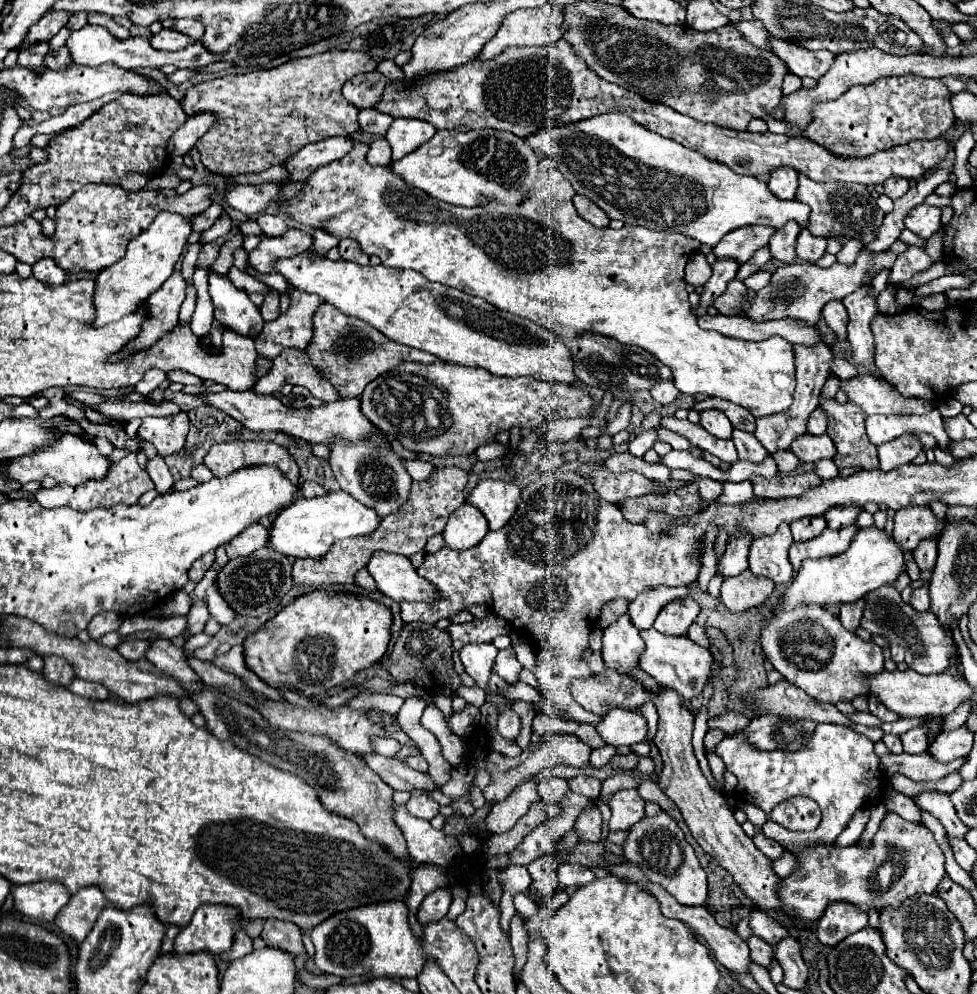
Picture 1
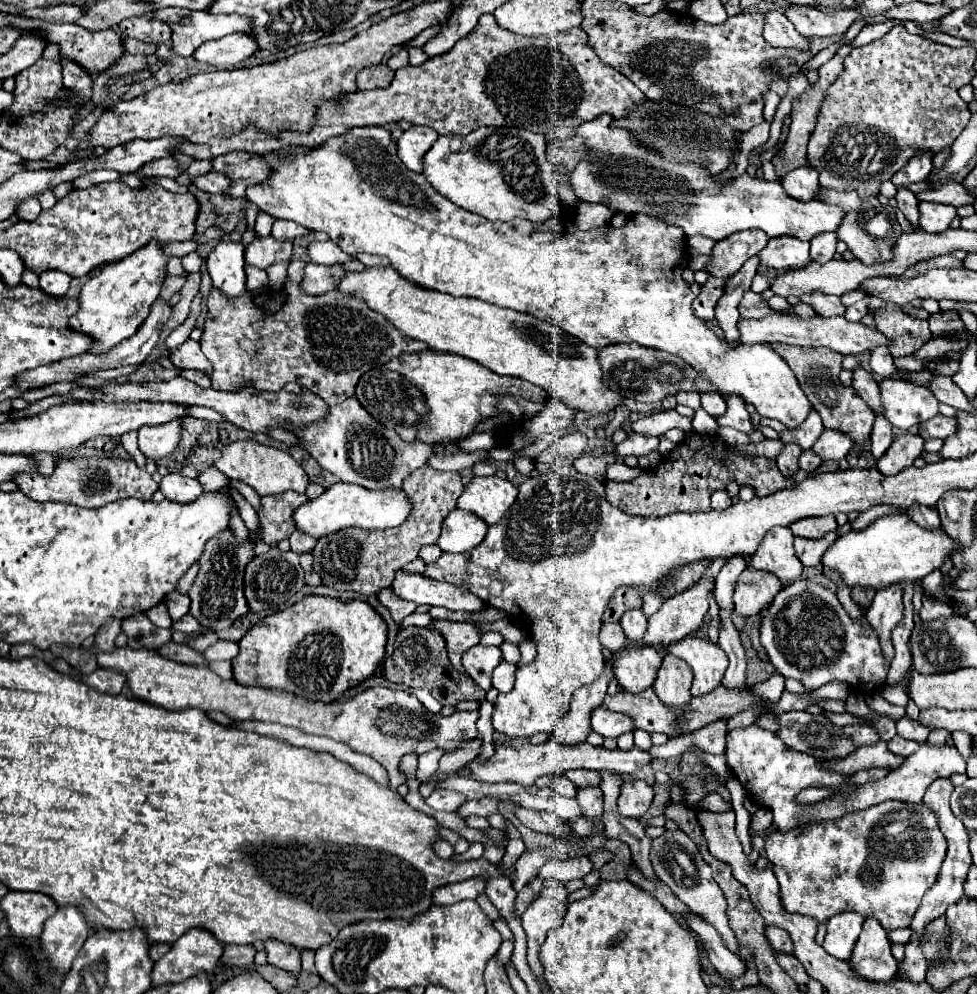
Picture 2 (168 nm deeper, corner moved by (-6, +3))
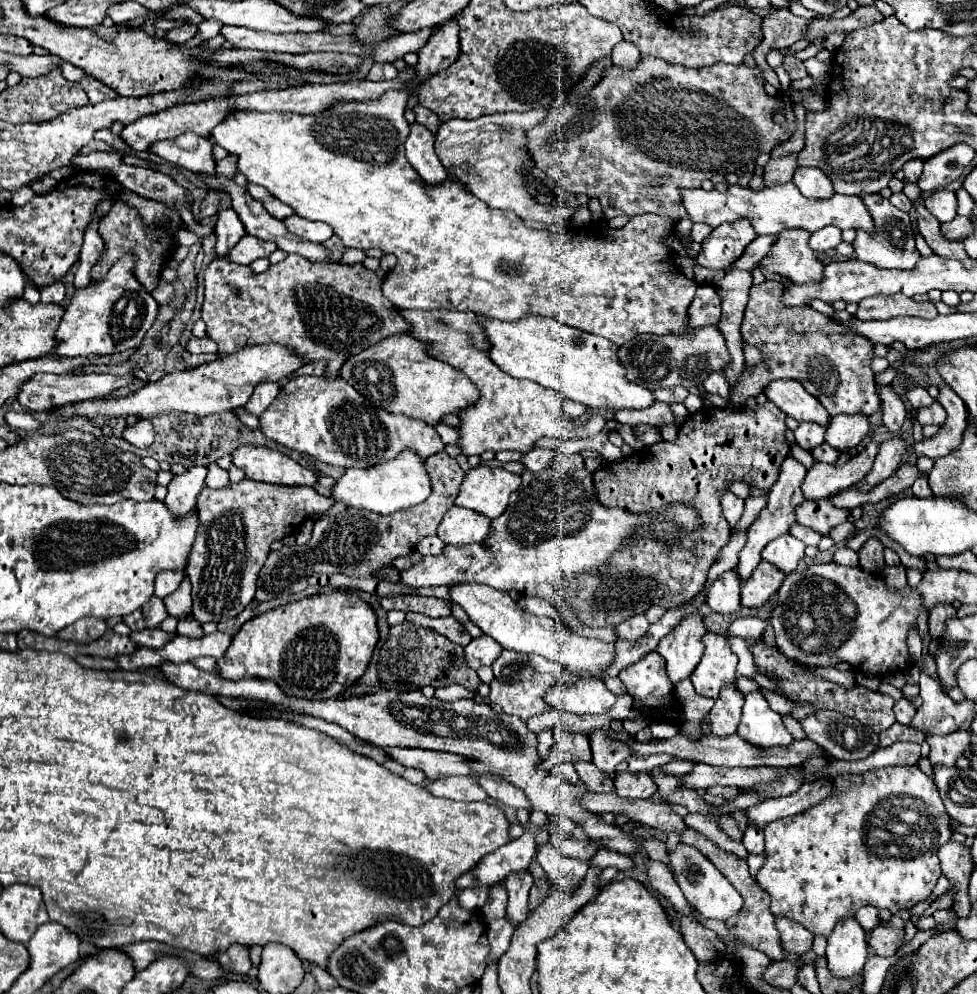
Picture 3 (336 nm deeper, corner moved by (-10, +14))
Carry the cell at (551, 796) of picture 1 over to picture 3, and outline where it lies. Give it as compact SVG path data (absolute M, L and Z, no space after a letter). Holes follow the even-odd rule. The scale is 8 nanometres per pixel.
M568 762L554 766L554 768L550 770L550 774L558 776L560 780L564 780L564 782L568 782L568 784L576 784L576 782L578 782L578 774L576 774L576 768L574 768L572 764L568 764Z

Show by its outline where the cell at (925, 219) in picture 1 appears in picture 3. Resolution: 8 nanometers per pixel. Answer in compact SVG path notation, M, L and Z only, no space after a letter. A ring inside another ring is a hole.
M936 190L924 198L924 206L940 222L950 222L956 216L956 194L950 190Z

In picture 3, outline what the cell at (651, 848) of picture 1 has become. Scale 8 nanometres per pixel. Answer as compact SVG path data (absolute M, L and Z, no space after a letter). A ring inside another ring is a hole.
M678 842L678 846L668 852L668 860L684 896L688 898L688 902L692 902L692 906L696 906L696 910L700 910L702 916L728 920L738 912L738 906L742 906L742 896L734 890L730 882L726 882L726 878L716 870L716 866L712 866L712 862L698 848Z

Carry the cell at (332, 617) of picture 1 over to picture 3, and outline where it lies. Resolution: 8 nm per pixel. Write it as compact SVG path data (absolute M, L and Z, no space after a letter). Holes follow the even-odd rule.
M348 592L334 594L314 594L298 602L290 602L268 610L252 620L248 620L238 634L232 638L230 648L218 660L220 674L224 678L276 678L288 694L302 698L338 698L342 696L356 680L360 680L372 660L374 648L380 640L378 618L368 602Z

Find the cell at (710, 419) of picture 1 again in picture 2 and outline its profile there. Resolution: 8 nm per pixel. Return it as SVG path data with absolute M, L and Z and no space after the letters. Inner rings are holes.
M702 391L700 393L700 399L702 399L702 407L712 415L712 417L718 417L726 411L726 401L720 393L716 391Z

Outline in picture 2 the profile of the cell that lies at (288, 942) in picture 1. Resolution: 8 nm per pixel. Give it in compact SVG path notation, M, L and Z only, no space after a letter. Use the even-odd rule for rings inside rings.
M276 939L266 941L264 947L266 947L264 951L266 951L266 957L268 957L270 965L280 967L294 977L300 975L300 951L298 949L290 947L290 945L282 945Z

